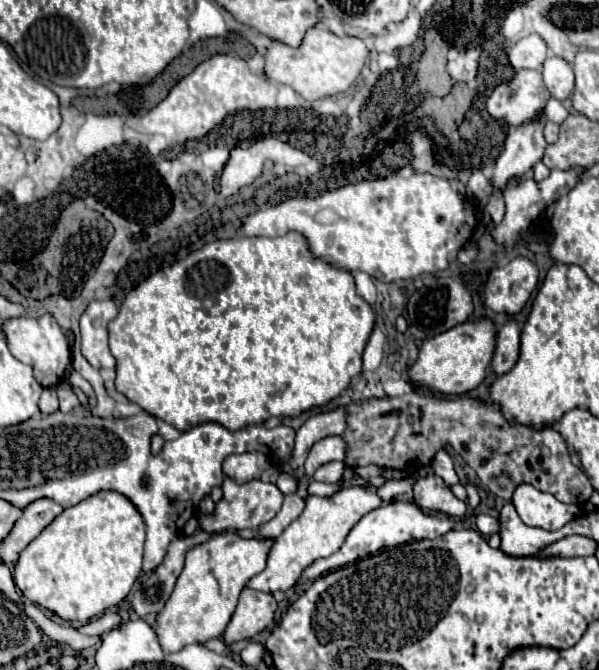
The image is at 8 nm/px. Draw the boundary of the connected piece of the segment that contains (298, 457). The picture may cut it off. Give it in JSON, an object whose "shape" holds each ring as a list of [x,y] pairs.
{"shape":[[[336,407],[332,411],[324,411],[318,415],[312,415],[298,431],[296,431],[296,445],[294,445],[294,453],[292,453],[292,461],[290,463],[282,463],[280,471],[290,473],[290,475],[298,475],[300,477],[300,487],[298,487],[298,495],[302,499],[306,499],[306,487],[308,487],[308,477],[304,473],[304,461],[306,455],[310,451],[310,447],[328,437],[328,435],[342,435],[346,429],[346,407]]]}

